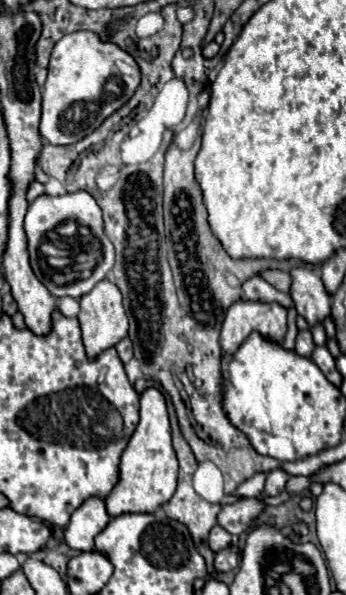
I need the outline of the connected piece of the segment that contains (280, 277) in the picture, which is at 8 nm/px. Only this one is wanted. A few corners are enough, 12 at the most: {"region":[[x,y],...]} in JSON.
{"region":[[264,269],[260,277],[284,293],[290,291],[290,275],[280,269]]}

